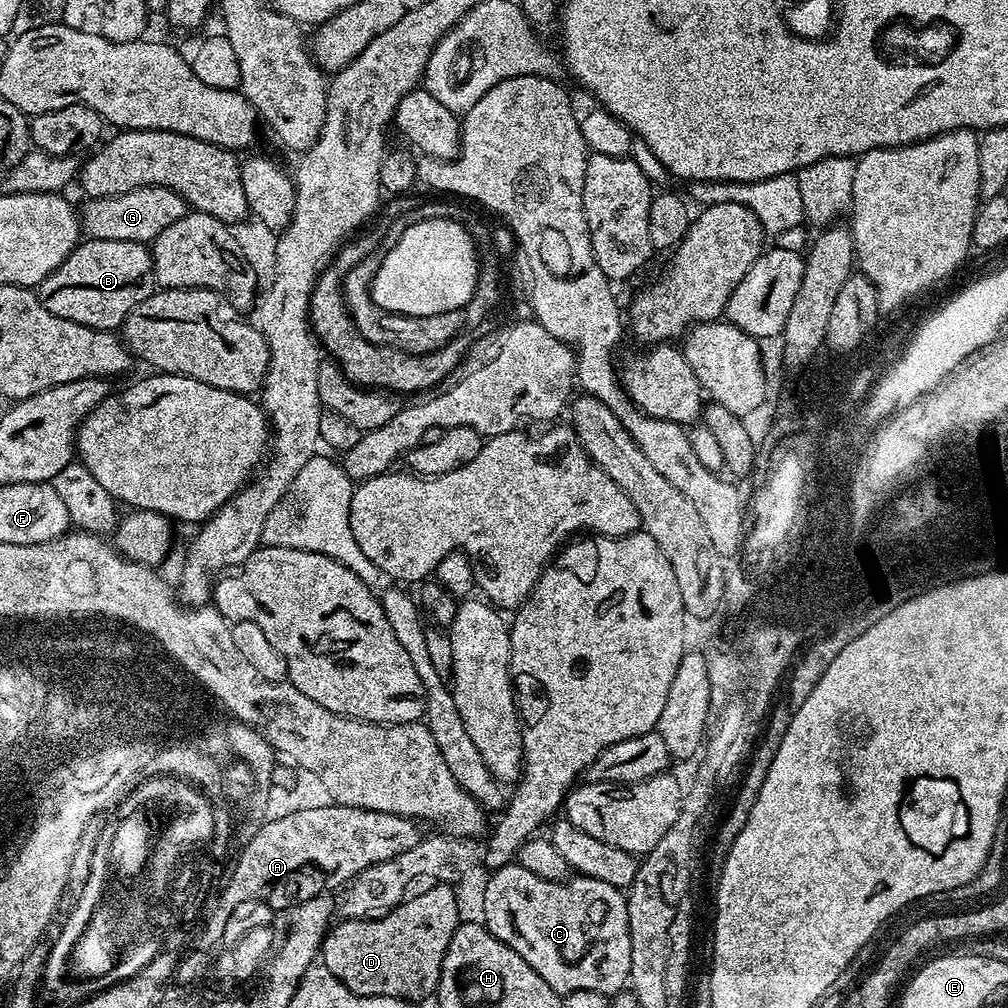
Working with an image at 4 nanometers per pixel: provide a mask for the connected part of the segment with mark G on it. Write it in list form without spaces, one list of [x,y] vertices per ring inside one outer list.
[[[147,184],[129,192],[106,198],[92,198],[88,205],[79,209],[80,226],[85,237],[93,240],[113,240],[114,242],[138,242],[151,245],[152,241],[166,230],[166,226],[174,226],[178,218],[182,218],[190,210],[183,198],[166,186]]]

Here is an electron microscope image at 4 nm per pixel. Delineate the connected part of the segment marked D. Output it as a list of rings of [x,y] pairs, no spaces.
[[[436,884],[377,920],[337,923],[325,935],[322,963],[359,996],[400,996],[413,1002],[429,999],[440,981],[446,946],[450,946],[450,938],[462,922],[456,890]]]

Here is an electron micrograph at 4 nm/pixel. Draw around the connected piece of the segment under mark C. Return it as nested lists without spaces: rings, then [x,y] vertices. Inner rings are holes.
[[[518,862],[495,869],[484,884],[483,923],[508,948],[513,948],[555,992],[594,990],[606,997],[625,991],[630,980],[630,922],[628,898],[610,882],[579,874],[563,880],[538,878]]]

